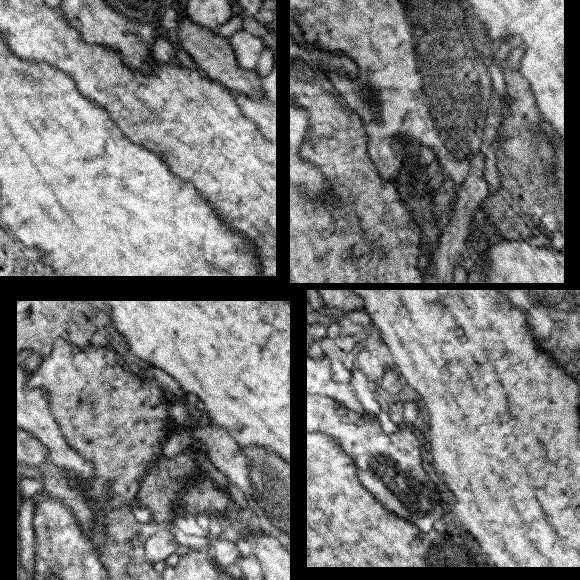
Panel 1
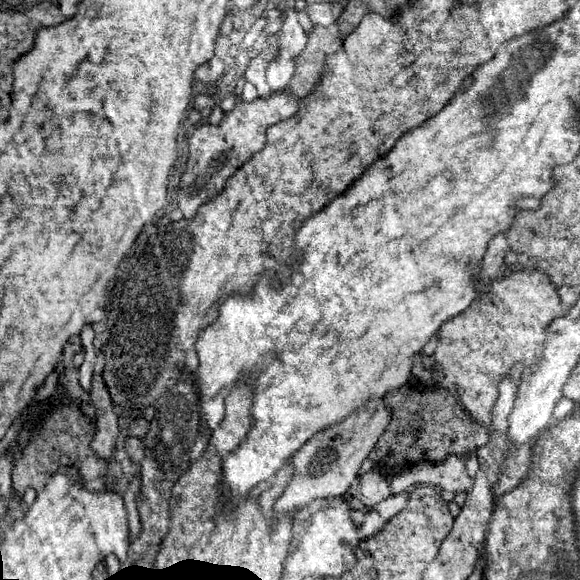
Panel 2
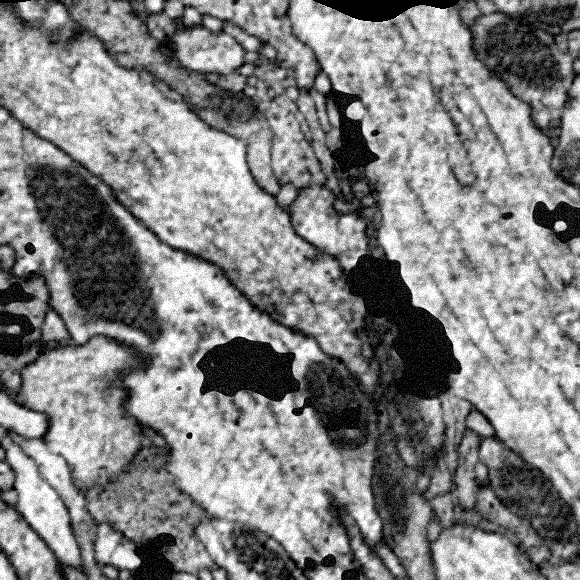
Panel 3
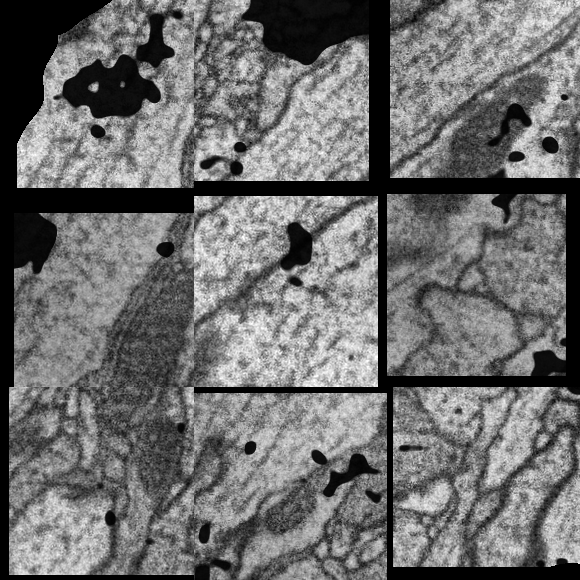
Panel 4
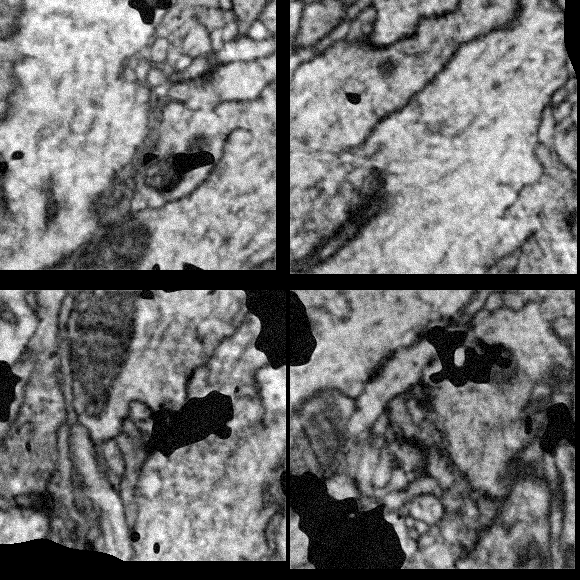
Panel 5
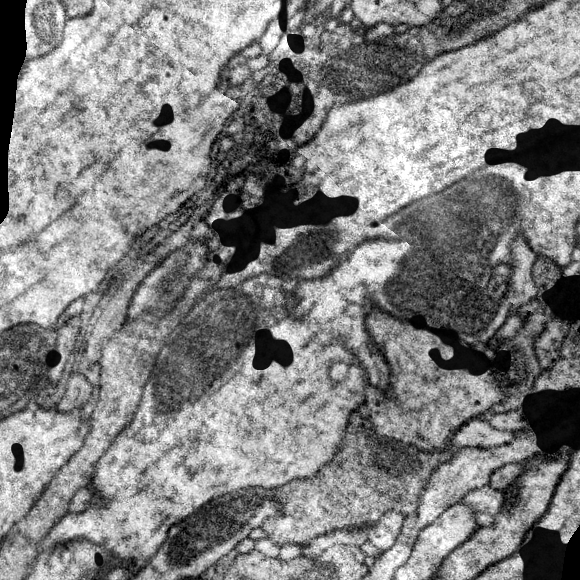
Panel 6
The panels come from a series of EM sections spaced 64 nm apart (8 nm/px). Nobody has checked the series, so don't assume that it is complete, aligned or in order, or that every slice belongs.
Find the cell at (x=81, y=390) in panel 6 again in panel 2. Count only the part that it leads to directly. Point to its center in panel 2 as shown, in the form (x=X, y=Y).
(x=134, y=448)

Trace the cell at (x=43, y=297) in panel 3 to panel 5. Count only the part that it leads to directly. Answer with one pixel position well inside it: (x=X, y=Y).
(x=553, y=264)

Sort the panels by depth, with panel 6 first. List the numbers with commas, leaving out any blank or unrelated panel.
6, 3, 4, 2, 1, 5

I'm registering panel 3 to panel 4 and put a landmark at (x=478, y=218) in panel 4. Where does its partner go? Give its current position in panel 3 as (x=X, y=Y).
(x=52, y=274)

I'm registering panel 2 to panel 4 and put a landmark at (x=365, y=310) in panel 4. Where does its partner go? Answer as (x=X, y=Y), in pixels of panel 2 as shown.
(x=392, y=265)

